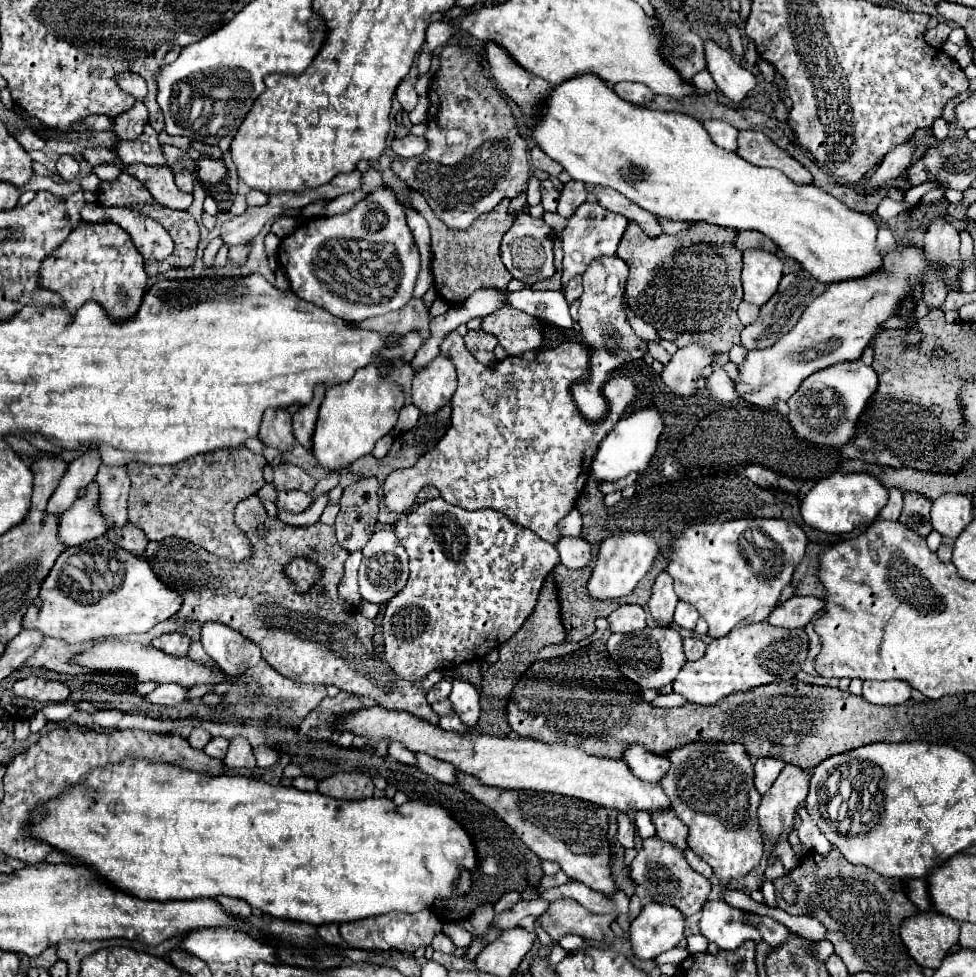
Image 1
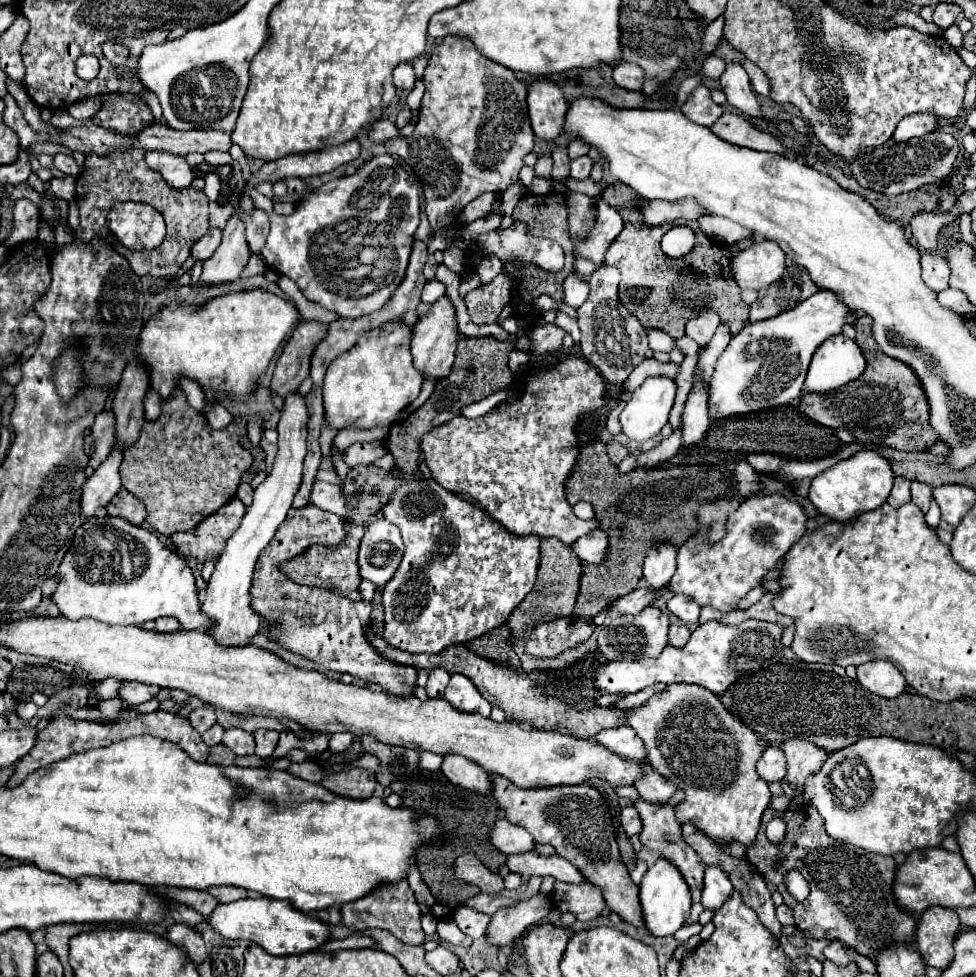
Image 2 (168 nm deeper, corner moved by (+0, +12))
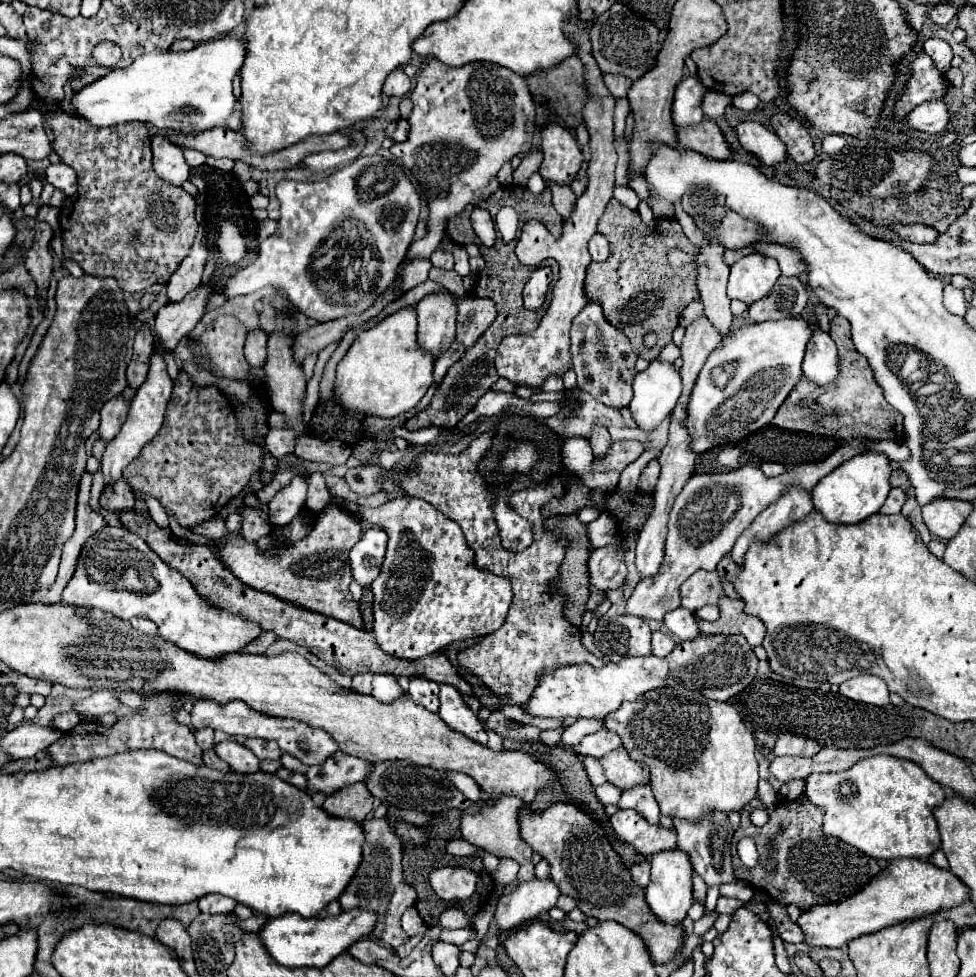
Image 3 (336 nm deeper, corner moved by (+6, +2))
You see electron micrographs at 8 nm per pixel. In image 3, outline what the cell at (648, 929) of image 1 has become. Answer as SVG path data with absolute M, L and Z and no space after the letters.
M681 850L659 852L651 860L651 882L645 888L645 902L649 904L653 916L657 916L663 924L679 924L687 916L687 908L691 906L691 872L693 866L689 858Z

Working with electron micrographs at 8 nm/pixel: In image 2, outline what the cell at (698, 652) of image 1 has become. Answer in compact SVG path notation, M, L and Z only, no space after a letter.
M669 626L669 644L671 646L685 646L685 642L689 640L691 630L687 626Z

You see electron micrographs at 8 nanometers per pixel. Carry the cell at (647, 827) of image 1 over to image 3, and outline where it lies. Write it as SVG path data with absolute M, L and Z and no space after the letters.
M605 782L603 786L597 786L597 788L595 788L595 794L597 794L597 798L599 798L605 806L607 806L607 804L617 804L619 798L621 798L621 790L615 788L615 786L609 784L609 782Z

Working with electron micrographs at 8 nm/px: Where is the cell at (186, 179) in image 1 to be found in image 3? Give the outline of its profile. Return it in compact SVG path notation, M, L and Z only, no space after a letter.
M183 150L186 162L191 168L200 167L205 164L206 157L205 154L197 152L197 150Z

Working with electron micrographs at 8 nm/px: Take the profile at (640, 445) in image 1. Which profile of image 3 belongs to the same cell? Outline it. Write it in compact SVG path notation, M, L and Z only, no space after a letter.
M651 360L649 368L645 372L639 372L633 382L633 400L629 404L629 412L637 428L647 434L653 432L665 418L669 418L669 412L675 408L679 394L681 394L679 372L675 372L675 368L667 362Z

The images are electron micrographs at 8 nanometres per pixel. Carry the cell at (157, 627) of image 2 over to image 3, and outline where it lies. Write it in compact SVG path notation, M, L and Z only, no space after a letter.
M137 618L137 620L131 620L131 626L137 630L137 632L143 632L143 634L157 634L157 624L153 624L151 620L147 618Z

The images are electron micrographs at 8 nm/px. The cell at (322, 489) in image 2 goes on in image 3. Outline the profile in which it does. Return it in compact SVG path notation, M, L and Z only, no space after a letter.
M399 496L385 502L379 508L365 508L357 502L335 498L353 518L359 522L377 526L387 532L387 556L381 568L381 576L371 584L375 594L373 616L375 616L375 638L377 644L391 656L417 660L427 654L439 652L457 640L467 640L473 636L487 636L499 630L507 618L509 606L513 602L513 588L507 576L497 576L489 570L475 566L475 552L469 548L463 530L457 522L429 506L421 498Z

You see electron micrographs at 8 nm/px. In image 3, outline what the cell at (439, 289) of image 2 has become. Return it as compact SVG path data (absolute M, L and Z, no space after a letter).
M397 310L375 328L361 332L337 366L335 402L353 412L395 418L417 406L433 384L433 358L417 346L415 310Z

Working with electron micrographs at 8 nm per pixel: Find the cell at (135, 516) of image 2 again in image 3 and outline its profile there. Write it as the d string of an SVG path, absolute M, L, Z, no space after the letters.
M123 480L115 482L113 486L107 486L107 488L103 490L99 502L101 502L101 506L103 506L105 510L111 510L111 512L115 512L115 514L135 508L133 490L131 490L129 484L125 484Z

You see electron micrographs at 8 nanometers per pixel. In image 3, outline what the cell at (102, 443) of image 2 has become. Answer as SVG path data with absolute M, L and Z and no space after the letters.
M121 396L105 402L105 406L101 408L101 424L97 430L103 442L111 442L117 436L121 424L125 422L127 408L129 408L129 402L125 402Z

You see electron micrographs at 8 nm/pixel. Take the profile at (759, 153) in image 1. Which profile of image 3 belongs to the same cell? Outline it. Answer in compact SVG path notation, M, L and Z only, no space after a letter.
M703 120L701 124L689 126L689 128L677 128L679 146L697 150L709 158L725 160L733 158L733 150L721 132L721 128L713 120Z

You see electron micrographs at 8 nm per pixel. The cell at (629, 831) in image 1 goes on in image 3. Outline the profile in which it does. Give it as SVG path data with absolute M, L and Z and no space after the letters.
M633 810L615 812L611 816L611 826L623 842L631 844L643 856L653 856L657 852L677 848L673 830L649 824Z

